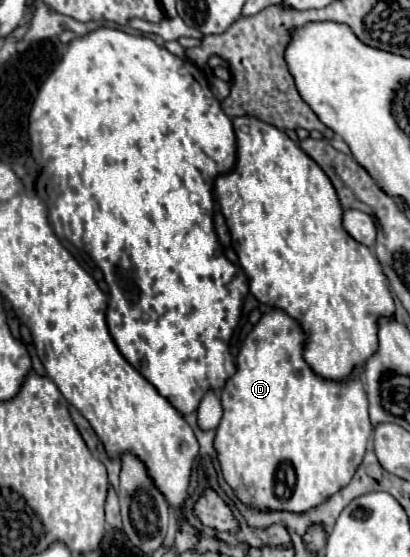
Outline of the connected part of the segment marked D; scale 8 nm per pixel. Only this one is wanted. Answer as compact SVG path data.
M271 310L245 338L237 356L237 372L221 390L223 418L213 446L225 482L245 506L255 510L287 510L305 514L307 510L327 502L329 496L351 482L373 432L359 372L355 370L347 382L331 382L315 376L303 360L303 340L303 330L293 318L283 310Z

